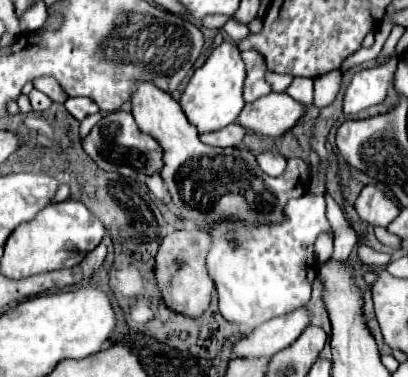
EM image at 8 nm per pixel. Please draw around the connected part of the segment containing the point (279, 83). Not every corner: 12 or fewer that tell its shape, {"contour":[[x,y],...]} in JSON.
{"contour":[[268,71],[274,91],[286,91],[292,79],[290,75],[276,75]]}

